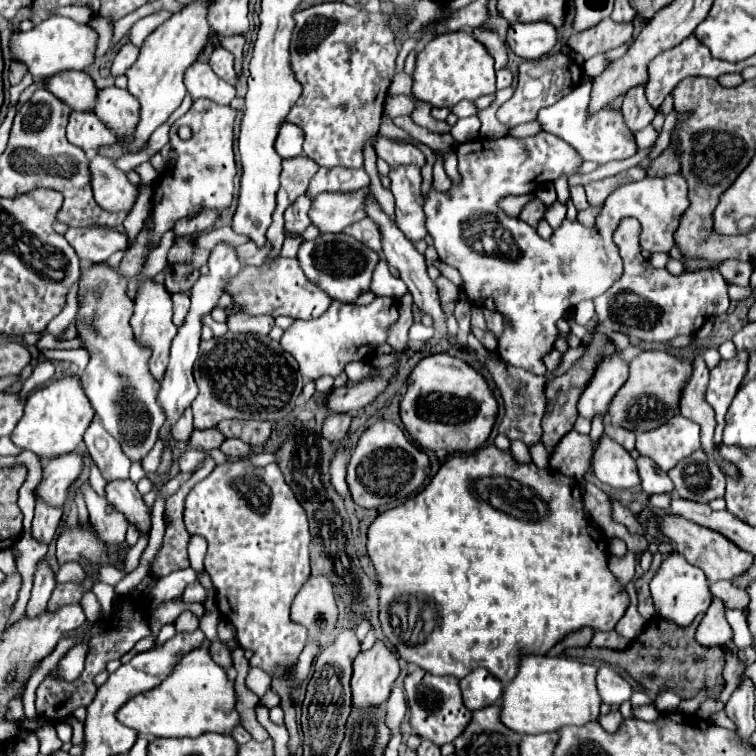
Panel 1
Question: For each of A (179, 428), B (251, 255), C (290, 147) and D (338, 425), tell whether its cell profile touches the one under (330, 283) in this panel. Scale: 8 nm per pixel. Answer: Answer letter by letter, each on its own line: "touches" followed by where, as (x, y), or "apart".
A: apart
B: apart
C: apart
D: apart

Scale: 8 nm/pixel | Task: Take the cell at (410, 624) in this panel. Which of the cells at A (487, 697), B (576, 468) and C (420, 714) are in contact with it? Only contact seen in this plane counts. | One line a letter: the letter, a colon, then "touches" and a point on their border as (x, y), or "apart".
A: touches (487, 671)
B: touches (565, 474)
C: touches (434, 673)

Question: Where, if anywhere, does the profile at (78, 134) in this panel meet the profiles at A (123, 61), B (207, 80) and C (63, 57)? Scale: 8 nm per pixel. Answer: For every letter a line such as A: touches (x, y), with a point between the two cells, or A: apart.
A: apart
B: apart
C: apart

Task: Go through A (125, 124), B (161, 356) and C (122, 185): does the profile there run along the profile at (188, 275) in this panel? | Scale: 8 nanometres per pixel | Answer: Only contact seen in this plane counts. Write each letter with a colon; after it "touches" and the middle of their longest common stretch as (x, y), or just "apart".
A: apart
B: touches (167, 289)
C: apart

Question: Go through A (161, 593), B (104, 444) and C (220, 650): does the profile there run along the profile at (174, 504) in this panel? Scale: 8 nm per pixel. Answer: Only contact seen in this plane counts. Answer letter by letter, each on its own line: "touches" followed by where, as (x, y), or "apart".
A: touches (173, 572)
B: apart
C: apart

